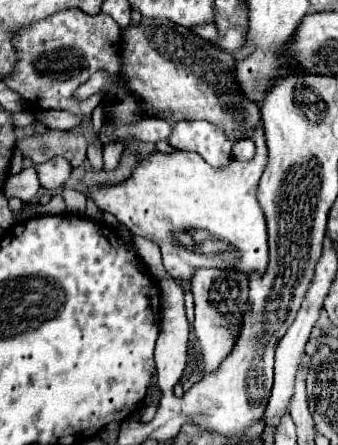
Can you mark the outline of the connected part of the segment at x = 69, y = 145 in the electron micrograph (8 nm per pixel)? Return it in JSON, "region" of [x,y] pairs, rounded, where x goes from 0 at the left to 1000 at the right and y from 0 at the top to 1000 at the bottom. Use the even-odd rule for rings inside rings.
{"region":[[[145,292],[127,306],[104,306],[104,301],[68,306],[50,328],[68,342],[68,351],[86,351],[104,369],[127,369],[157,351],[186,351],[210,364],[210,373],[228,378],[257,355],[251,306],[180,297],[180,292]]]}

